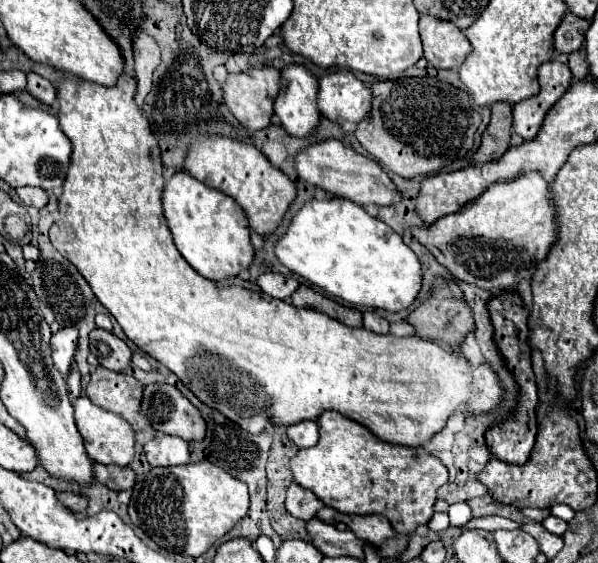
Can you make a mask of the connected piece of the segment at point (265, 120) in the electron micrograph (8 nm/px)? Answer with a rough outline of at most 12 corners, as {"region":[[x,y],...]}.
{"region":[[279,71],[229,73],[223,101],[247,131],[265,129]]}

